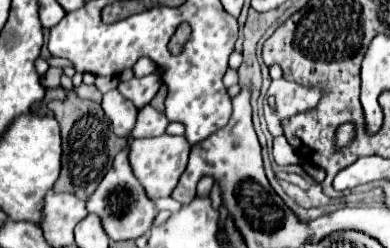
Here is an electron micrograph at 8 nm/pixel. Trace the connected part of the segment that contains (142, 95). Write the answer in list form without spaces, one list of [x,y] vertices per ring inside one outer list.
[[[148,74],[148,76],[132,78],[132,80],[126,80],[126,82],[120,80],[118,82],[118,92],[122,96],[130,98],[136,104],[136,108],[138,108],[138,106],[148,104],[156,96],[160,86],[162,86],[160,76],[158,74]]]

